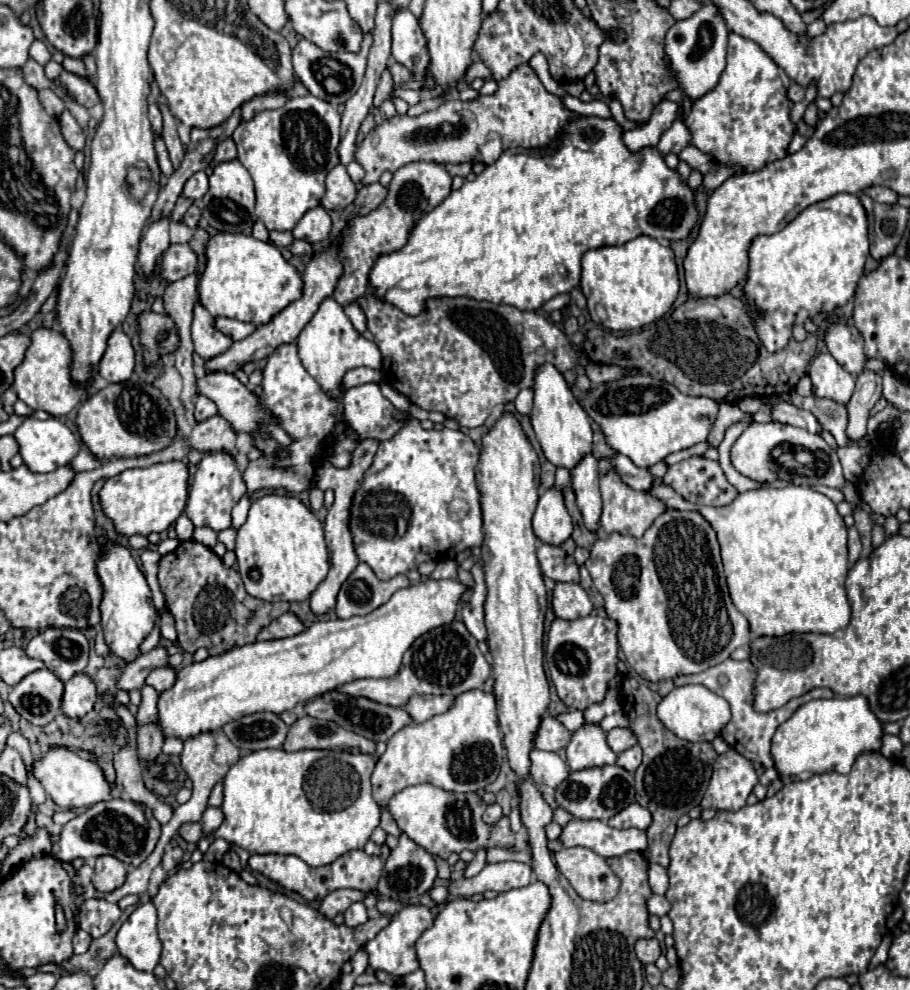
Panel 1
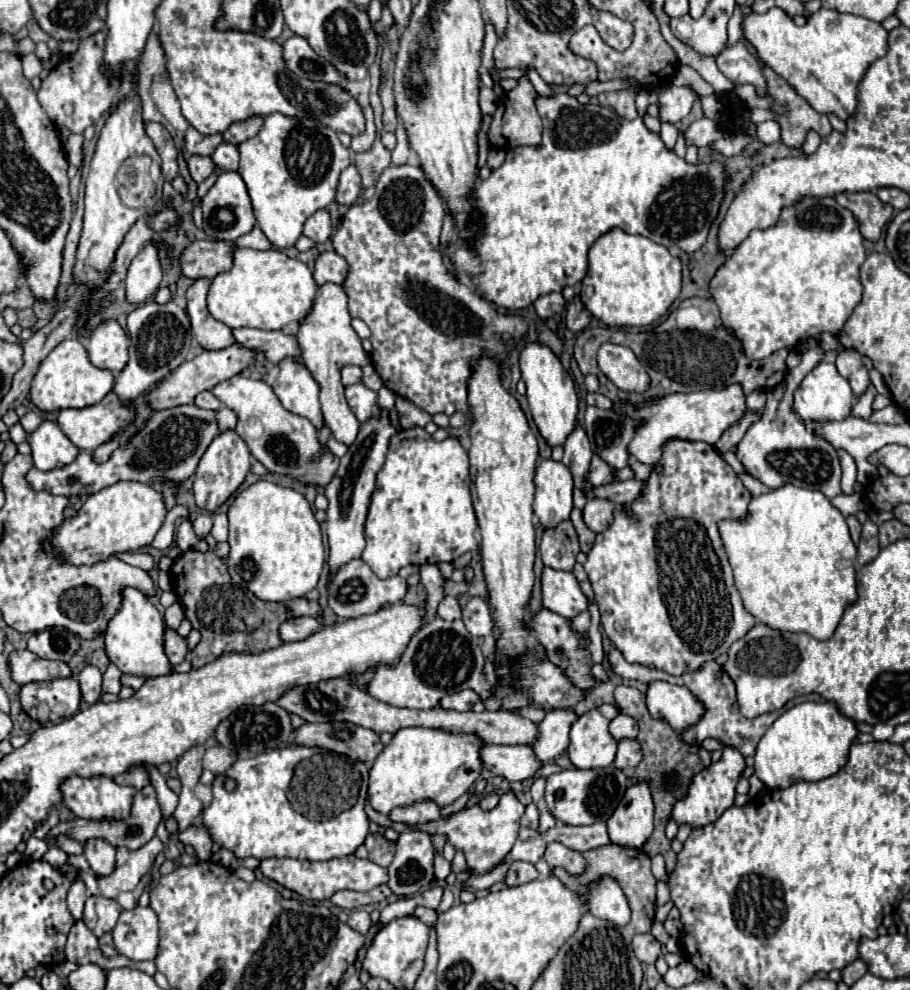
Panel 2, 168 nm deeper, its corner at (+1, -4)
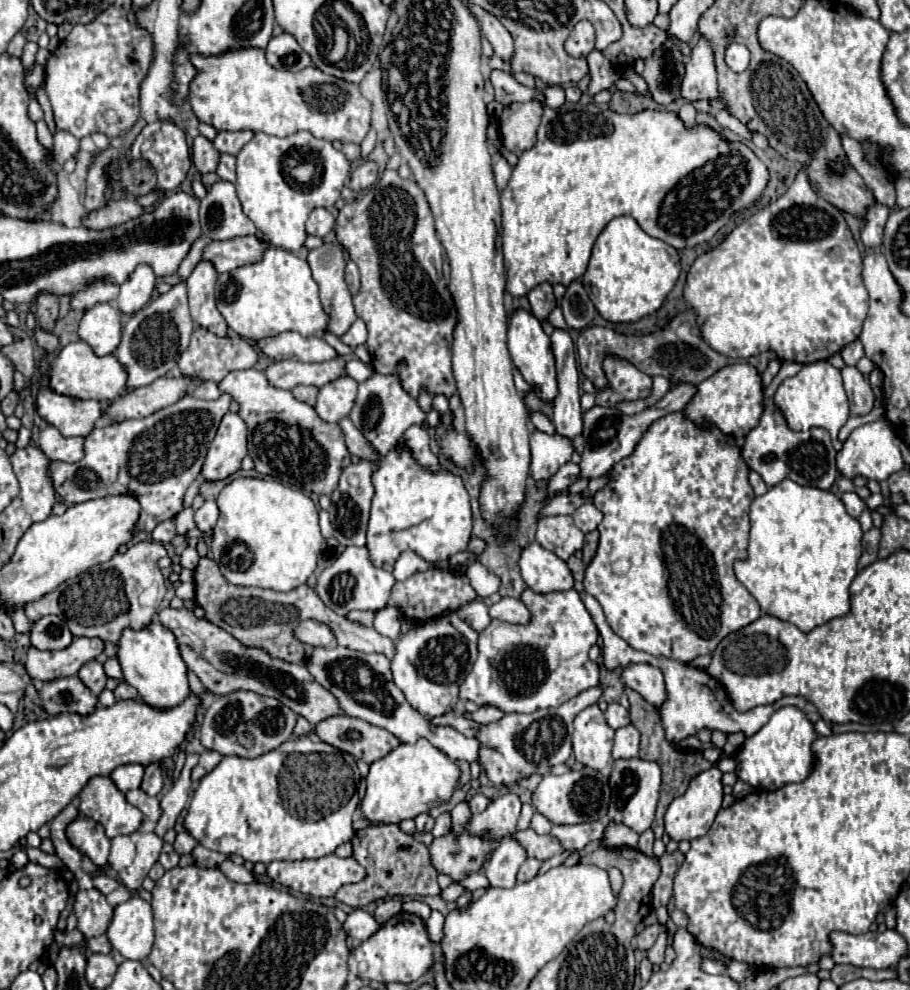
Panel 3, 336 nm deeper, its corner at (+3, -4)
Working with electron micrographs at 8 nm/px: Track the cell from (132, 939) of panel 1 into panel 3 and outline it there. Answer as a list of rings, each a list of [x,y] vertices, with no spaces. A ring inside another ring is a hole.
[[[139,896],[115,908],[107,938],[123,958],[145,960],[153,946],[153,912],[149,902]]]

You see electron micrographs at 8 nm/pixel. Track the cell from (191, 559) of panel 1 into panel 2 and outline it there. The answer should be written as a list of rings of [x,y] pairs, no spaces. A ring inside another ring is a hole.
[[[191,550],[175,562],[175,590],[185,606],[185,616],[191,620],[193,628],[203,634],[203,642],[191,652],[193,668],[201,668],[213,662],[221,654],[261,654],[283,644],[279,638],[279,626],[291,616],[321,616],[321,606],[317,600],[295,598],[293,602],[263,602],[249,592],[249,598],[241,598],[231,584],[231,576],[223,560],[213,552]],[[227,602],[229,602],[229,622],[227,622]]]

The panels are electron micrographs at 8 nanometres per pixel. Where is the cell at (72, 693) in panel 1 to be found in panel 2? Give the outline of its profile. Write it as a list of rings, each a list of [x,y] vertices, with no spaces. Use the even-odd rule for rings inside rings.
[[[85,666],[79,676],[79,686],[81,686],[81,694],[83,694],[83,702],[85,704],[95,704],[101,696],[101,672],[97,666]]]

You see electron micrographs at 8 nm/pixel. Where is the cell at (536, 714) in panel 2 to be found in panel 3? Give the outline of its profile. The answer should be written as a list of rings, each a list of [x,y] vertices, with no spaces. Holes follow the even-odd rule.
[[[481,706],[477,712],[469,714],[465,712],[467,718],[473,718],[475,722],[481,722],[481,724],[489,724],[489,722],[497,722],[501,720],[501,716],[505,716],[505,712],[501,712],[499,708],[493,708],[493,706]]]

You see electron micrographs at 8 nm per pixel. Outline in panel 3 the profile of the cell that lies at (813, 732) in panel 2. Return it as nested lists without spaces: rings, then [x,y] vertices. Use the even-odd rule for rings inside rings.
[[[797,706],[779,708],[769,722],[751,738],[745,740],[737,754],[737,776],[755,790],[775,790],[791,782],[803,782],[815,766],[813,742],[819,738],[815,724]]]

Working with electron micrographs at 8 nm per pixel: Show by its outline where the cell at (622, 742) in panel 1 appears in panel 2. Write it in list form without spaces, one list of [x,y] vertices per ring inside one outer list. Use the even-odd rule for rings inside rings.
[[[617,714],[611,724],[609,724],[609,732],[615,740],[621,740],[621,738],[637,738],[637,722],[627,716],[627,714]]]

